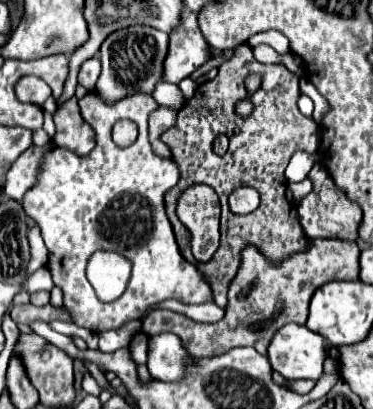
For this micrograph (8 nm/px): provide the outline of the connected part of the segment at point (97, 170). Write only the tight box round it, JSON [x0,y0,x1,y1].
[23,92,213,332]

